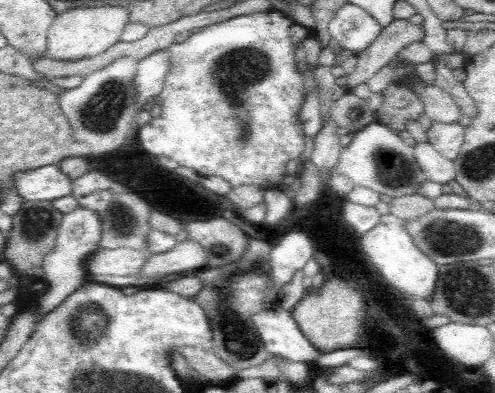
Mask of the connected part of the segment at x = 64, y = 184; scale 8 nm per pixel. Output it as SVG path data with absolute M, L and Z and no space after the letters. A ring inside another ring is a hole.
M53 165L16 172L12 178L15 180L15 191L23 201L54 201L72 193L73 180L66 173L62 173L60 167Z

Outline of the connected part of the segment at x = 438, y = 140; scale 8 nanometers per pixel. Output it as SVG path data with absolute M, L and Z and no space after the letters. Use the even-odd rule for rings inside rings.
M433 123L427 131L428 142L444 158L453 161L461 151L465 128L459 123Z

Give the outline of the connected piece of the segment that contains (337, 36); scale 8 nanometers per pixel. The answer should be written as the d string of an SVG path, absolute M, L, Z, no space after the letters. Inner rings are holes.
M350 3L335 12L328 22L328 28L331 37L342 49L352 50L356 54L368 49L380 33L376 20L359 6Z

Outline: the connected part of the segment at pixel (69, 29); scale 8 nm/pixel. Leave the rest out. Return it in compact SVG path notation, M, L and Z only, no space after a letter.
M92 6L92 8L72 8L68 12L57 14L52 26L48 29L48 45L44 54L50 60L84 60L97 56L112 47L122 34L122 30L128 24L128 8L122 6Z

